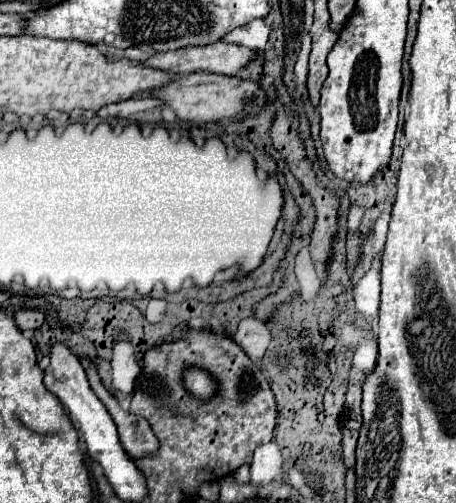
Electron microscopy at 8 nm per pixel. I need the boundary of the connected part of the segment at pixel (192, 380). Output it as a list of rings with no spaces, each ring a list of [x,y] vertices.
[[[189,369],[185,371],[185,387],[197,397],[197,399],[209,399],[213,397],[217,385],[215,381],[201,369]]]

